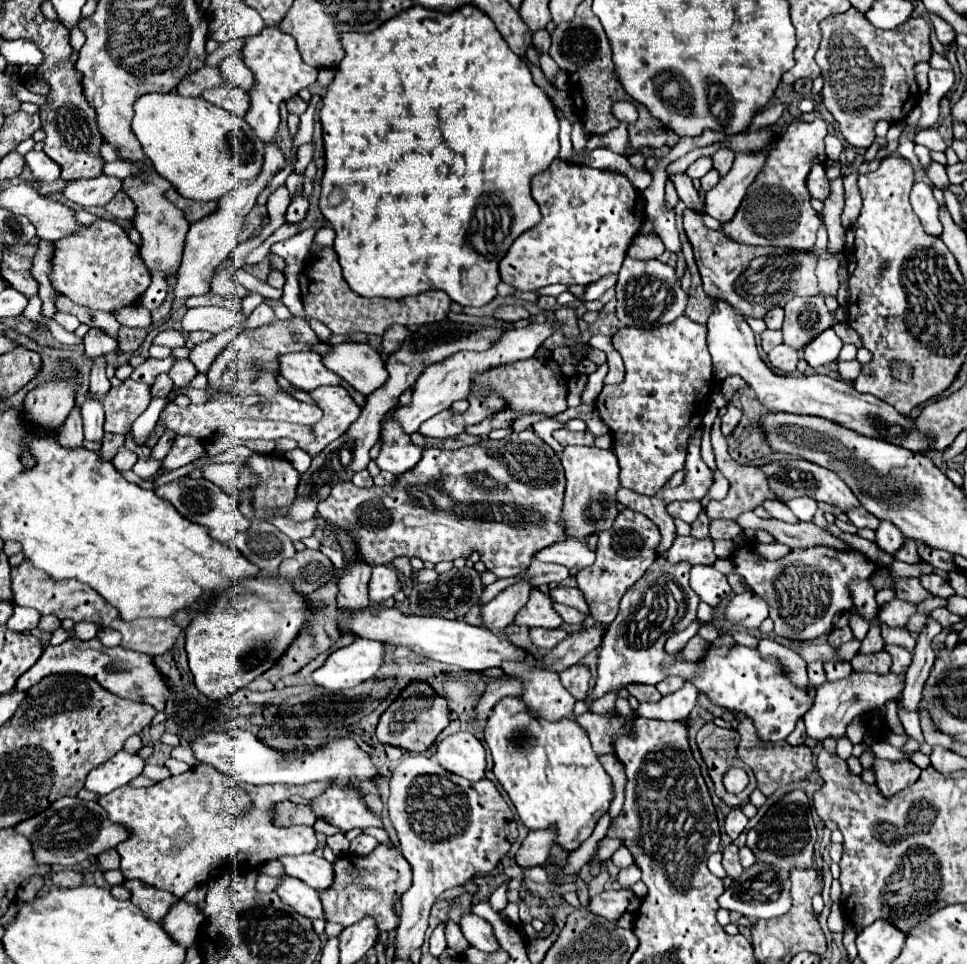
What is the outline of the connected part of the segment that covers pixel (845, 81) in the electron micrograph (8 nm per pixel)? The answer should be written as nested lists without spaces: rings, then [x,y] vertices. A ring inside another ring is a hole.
[[[851,7],[845,13],[823,19],[821,35],[823,35],[823,39],[821,39],[821,47],[815,55],[815,59],[817,59],[817,65],[821,67],[821,77],[825,81],[823,91],[821,91],[823,105],[839,123],[839,129],[843,133],[843,137],[847,139],[847,143],[867,149],[875,139],[873,127],[877,121],[883,119],[889,123],[897,123],[897,121],[905,119],[909,115],[909,111],[919,103],[921,91],[915,81],[913,65],[919,61],[929,61],[929,57],[931,57],[929,25],[923,17],[917,17],[917,19],[909,17],[903,25],[885,31],[885,29],[877,29],[873,23],[867,23],[865,15],[861,11],[855,11],[855,7]]]

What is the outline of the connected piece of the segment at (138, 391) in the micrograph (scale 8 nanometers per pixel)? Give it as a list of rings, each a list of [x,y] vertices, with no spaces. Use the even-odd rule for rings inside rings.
[[[133,379],[123,381],[119,389],[111,389],[103,399],[105,407],[105,431],[127,433],[131,423],[148,407],[151,386]]]

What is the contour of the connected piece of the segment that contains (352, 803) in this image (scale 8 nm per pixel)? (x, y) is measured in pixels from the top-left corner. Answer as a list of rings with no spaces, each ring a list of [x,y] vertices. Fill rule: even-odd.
[[[331,785],[325,789],[319,797],[311,799],[309,807],[319,819],[339,827],[341,833],[347,833],[355,827],[383,827],[381,819],[365,807],[363,799],[341,785]]]

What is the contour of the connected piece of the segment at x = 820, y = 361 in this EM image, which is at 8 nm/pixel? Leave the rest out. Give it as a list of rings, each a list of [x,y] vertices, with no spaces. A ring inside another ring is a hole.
[[[833,329],[823,331],[823,335],[817,335],[815,339],[811,339],[811,343],[807,343],[807,363],[811,367],[819,367],[835,361],[839,357],[841,345],[843,343]]]

